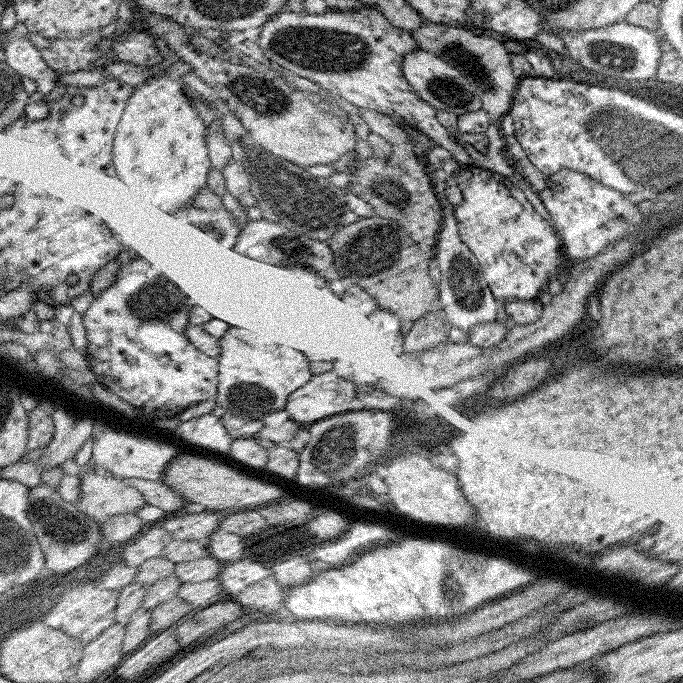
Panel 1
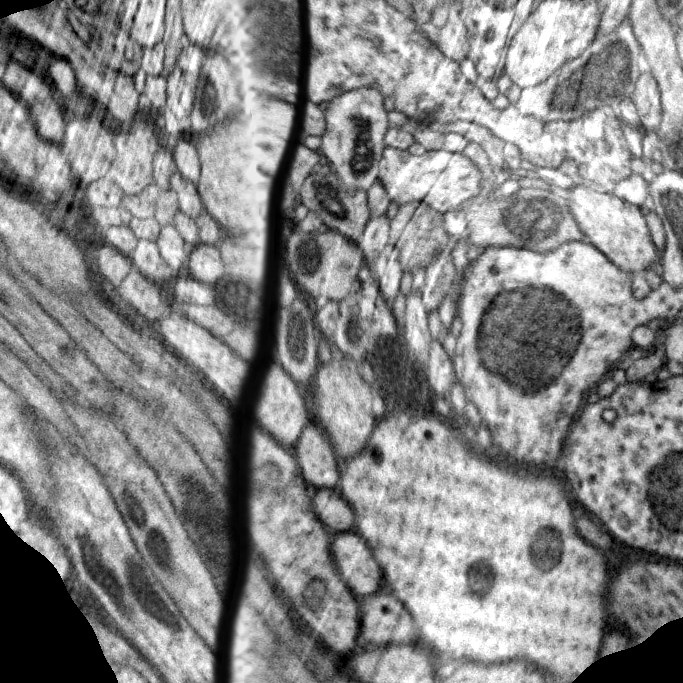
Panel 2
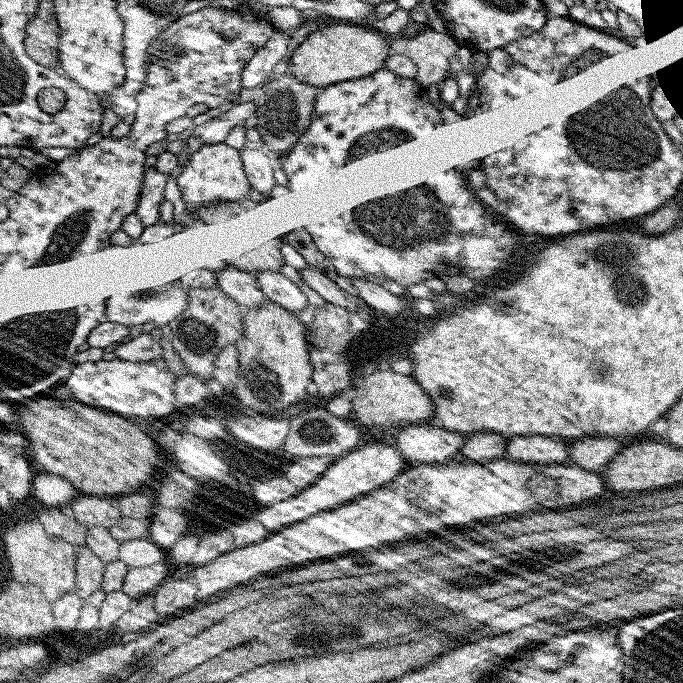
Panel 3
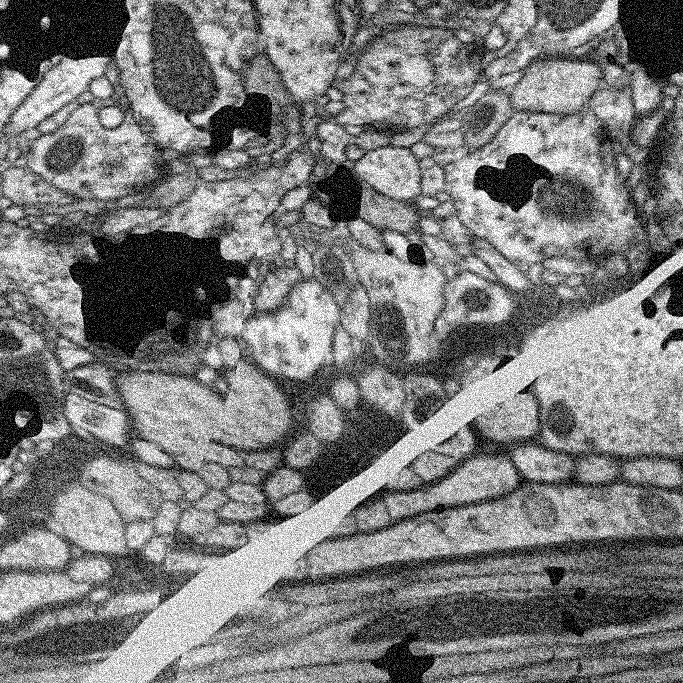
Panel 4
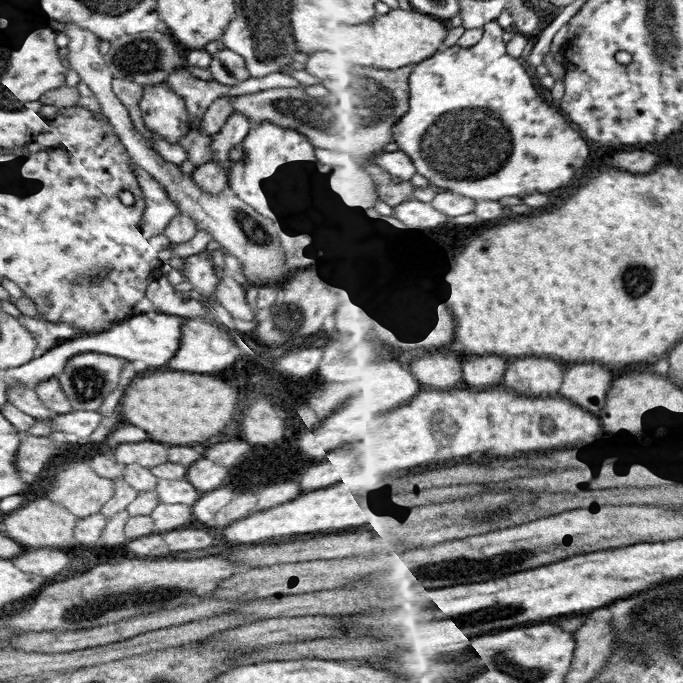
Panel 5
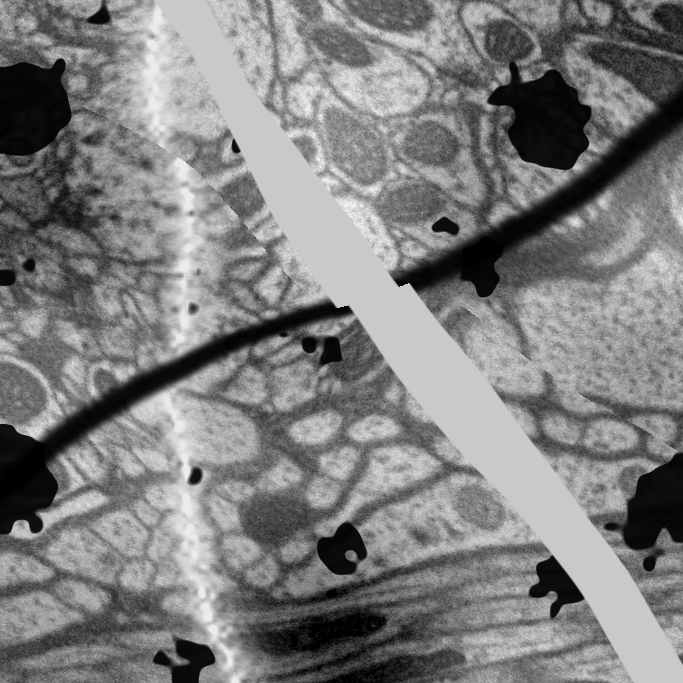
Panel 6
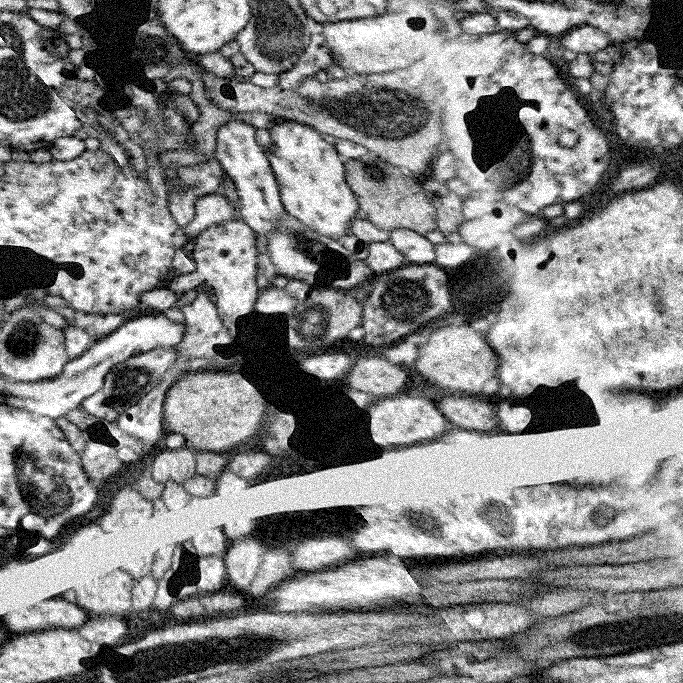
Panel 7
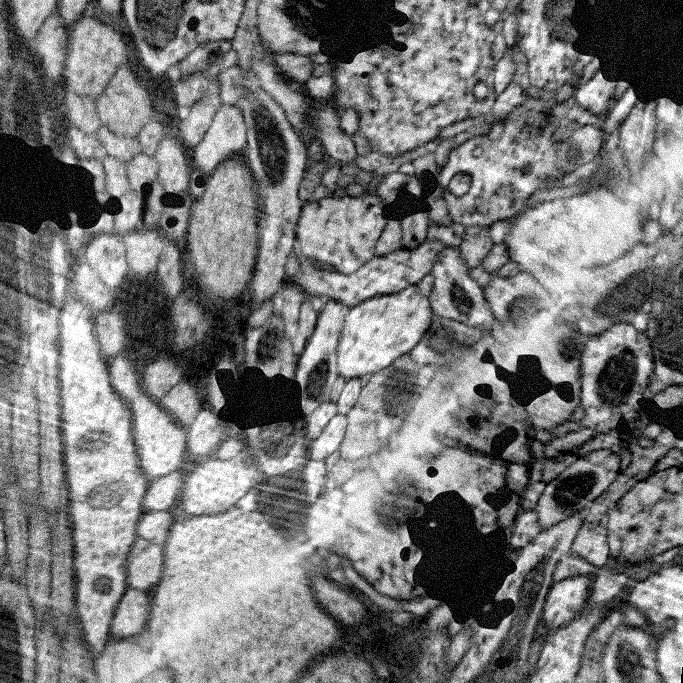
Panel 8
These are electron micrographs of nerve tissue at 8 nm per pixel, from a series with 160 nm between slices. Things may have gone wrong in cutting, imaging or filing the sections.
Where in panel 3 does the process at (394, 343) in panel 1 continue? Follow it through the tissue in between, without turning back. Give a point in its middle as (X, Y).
(279, 287)

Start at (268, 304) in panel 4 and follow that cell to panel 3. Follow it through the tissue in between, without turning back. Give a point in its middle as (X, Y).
(146, 347)

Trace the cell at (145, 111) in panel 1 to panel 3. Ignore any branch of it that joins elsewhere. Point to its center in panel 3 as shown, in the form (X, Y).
(91, 46)

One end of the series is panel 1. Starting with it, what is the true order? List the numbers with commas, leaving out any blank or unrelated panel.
1, 6, 8, 7, 5, 2, 3, 4

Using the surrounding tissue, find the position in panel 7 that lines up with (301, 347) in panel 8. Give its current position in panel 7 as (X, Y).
(323, 297)

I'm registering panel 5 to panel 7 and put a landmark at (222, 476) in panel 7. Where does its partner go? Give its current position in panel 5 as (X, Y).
(201, 472)

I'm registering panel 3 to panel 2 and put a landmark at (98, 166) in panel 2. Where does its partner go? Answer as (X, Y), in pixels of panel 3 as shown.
(47, 622)

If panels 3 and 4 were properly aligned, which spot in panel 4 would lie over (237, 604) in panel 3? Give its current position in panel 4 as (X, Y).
(347, 604)

